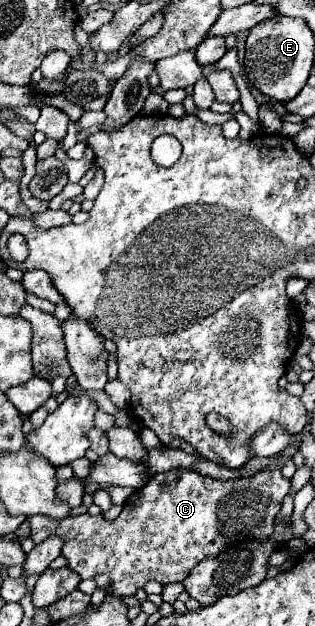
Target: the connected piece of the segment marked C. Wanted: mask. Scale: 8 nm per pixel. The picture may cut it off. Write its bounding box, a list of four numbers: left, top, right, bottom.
[30,469,290,597]

